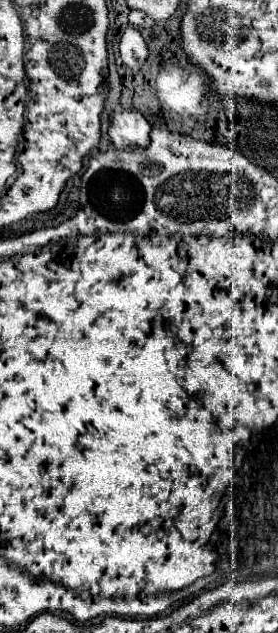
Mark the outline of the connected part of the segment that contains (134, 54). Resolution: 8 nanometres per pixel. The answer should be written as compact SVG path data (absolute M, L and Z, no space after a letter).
M128 25L122 41L120 41L120 55L126 67L130 69L140 69L146 63L148 57L148 47L140 35L140 31L134 25Z

